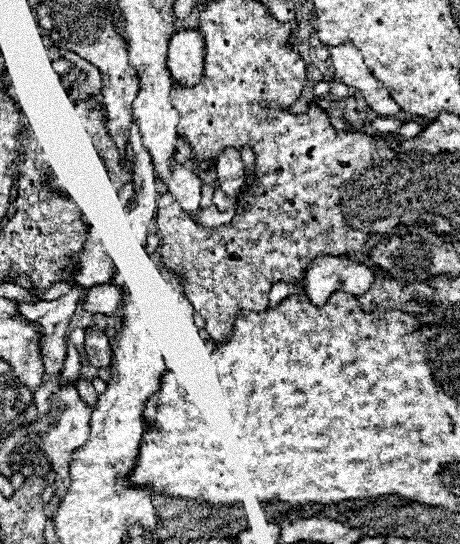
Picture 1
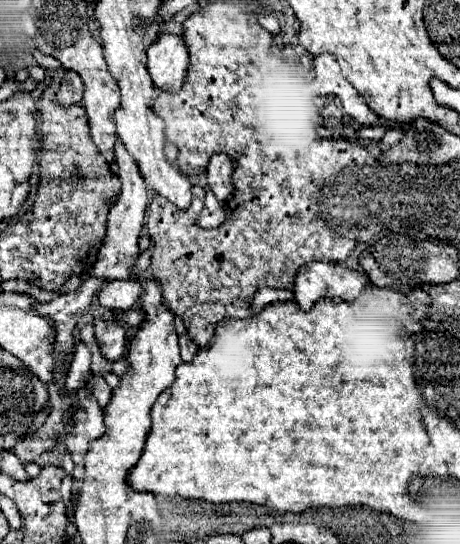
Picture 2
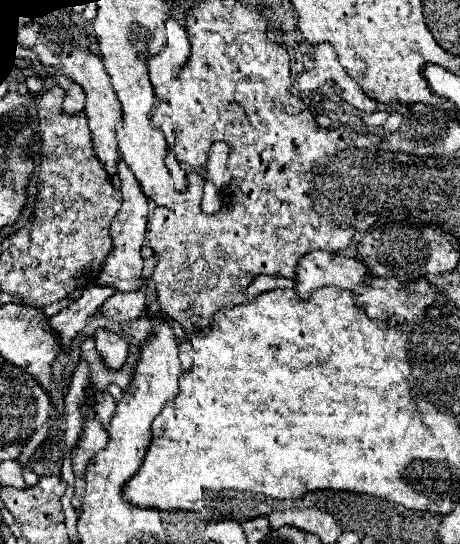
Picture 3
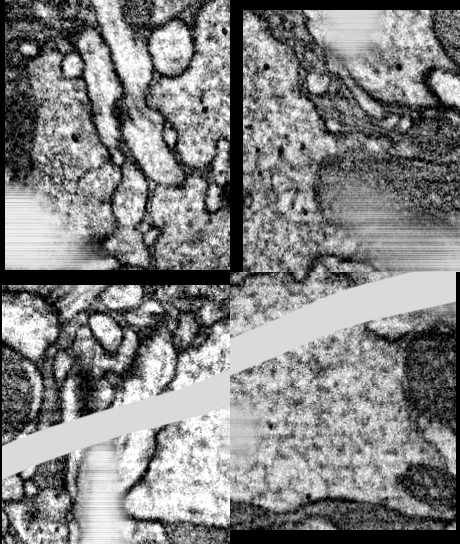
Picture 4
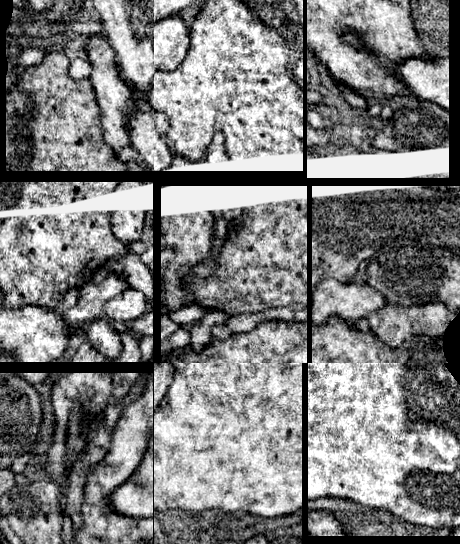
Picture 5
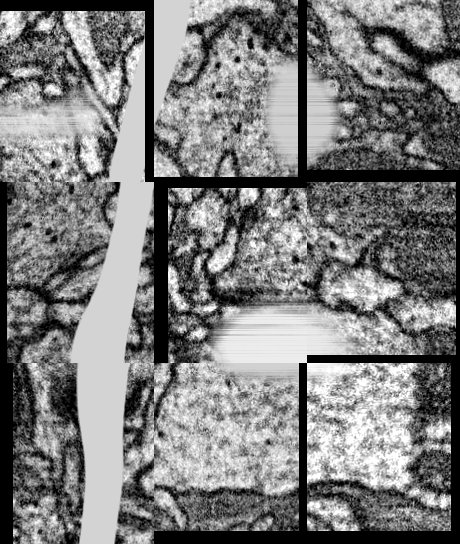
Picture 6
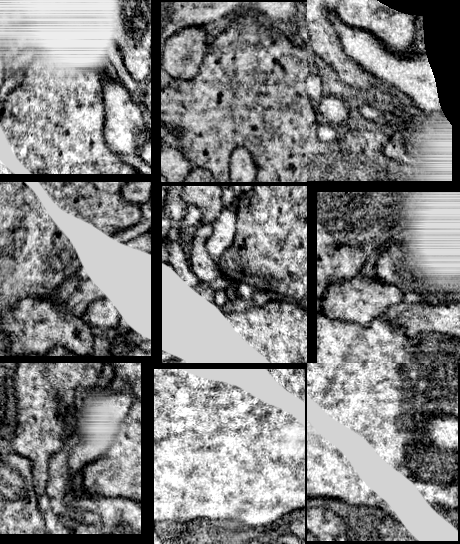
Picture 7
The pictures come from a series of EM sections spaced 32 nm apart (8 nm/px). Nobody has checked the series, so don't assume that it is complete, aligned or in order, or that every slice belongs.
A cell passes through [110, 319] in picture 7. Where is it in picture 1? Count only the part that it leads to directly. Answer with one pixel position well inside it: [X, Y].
[103, 299]

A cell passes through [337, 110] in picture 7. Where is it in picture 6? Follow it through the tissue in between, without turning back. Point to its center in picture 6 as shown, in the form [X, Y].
[351, 109]

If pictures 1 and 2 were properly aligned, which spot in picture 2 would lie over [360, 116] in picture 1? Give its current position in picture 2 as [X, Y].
[341, 124]

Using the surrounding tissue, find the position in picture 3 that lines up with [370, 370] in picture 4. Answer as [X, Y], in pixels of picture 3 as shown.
[368, 358]

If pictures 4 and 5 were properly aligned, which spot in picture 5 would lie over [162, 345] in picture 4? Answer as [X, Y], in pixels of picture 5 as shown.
[171, 359]

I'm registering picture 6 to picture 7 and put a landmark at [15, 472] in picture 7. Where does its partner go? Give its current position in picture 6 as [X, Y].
[32, 472]

